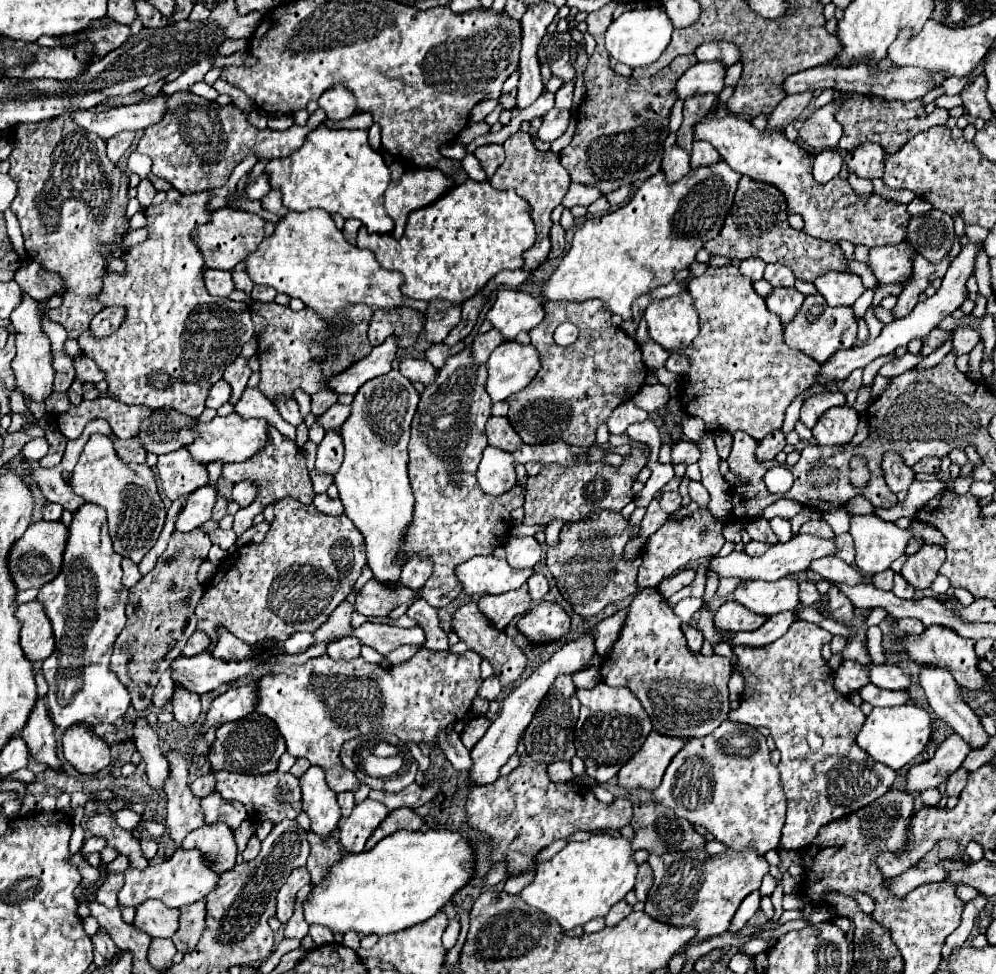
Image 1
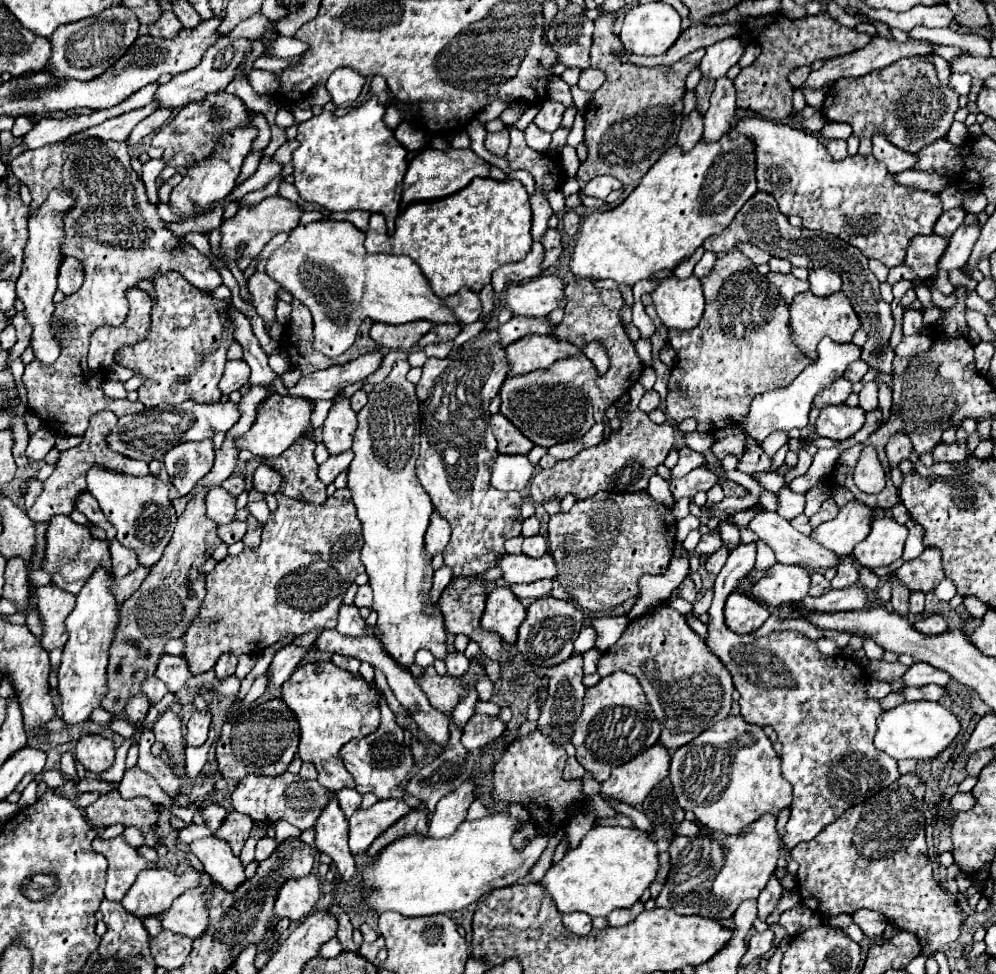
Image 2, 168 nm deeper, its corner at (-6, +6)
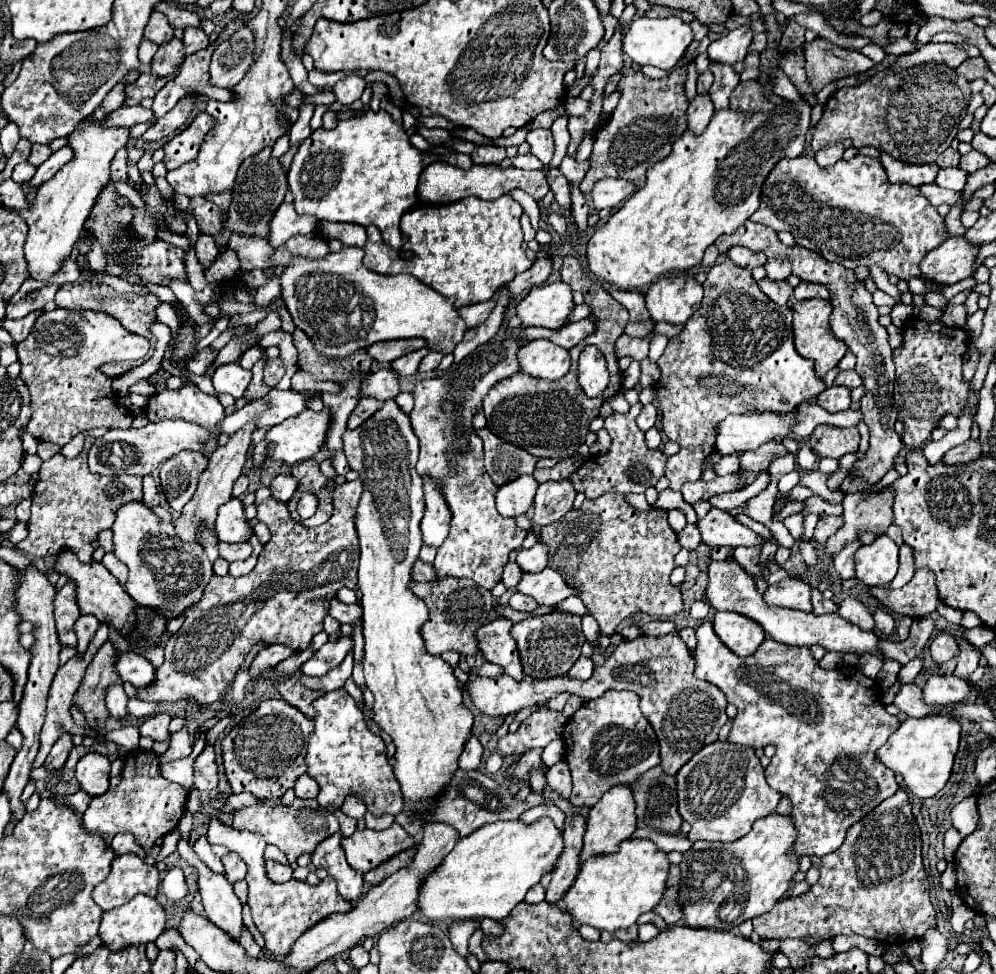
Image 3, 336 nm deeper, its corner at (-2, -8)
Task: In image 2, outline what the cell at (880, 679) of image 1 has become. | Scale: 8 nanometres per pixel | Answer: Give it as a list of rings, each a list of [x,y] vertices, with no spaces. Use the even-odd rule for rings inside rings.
[[[914,662],[902,676],[906,686],[926,686],[926,684],[938,684],[938,686],[946,686],[950,676],[946,672],[940,672],[936,668],[932,668],[930,664],[924,662]]]

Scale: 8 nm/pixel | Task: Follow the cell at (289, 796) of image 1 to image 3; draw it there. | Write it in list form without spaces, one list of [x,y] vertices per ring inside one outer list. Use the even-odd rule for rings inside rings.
[[[296,798],[292,802],[292,806],[284,806],[282,802],[278,802],[276,806],[268,806],[266,802],[260,800],[256,806],[250,806],[250,808],[244,808],[240,812],[236,812],[232,828],[262,834],[264,840],[268,844],[278,846],[286,854],[286,858],[290,862],[294,862],[304,852],[312,854],[314,848],[324,838],[330,838],[332,834],[340,832],[340,826],[338,826],[338,822],[336,822],[332,812],[320,808],[320,804],[316,800],[300,800],[300,798]]]

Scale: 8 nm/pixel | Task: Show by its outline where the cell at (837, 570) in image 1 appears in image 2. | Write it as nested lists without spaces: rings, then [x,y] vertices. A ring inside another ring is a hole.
[[[760,512],[752,518],[750,522],[750,530],[754,530],[758,534],[758,538],[762,542],[766,542],[774,552],[776,552],[776,560],[780,564],[796,564],[796,566],[804,566],[804,568],[812,568],[812,570],[828,570],[828,568],[838,568],[840,566],[840,556],[834,552],[828,552],[828,548],[822,548],[820,544],[816,544],[814,540],[808,540],[808,536],[800,534],[798,530],[794,530],[790,526],[788,520],[780,518],[776,512]]]

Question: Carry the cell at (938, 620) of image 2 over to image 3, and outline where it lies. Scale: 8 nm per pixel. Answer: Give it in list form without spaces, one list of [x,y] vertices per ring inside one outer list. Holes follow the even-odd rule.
[[[948,632],[938,634],[930,644],[930,656],[938,664],[952,660],[956,656],[956,652],[958,652],[958,640],[954,636],[950,636]]]

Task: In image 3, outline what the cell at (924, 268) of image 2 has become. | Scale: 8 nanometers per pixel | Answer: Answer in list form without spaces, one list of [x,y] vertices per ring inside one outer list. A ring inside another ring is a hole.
[[[964,236],[948,238],[936,250],[926,254],[926,258],[920,262],[920,270],[934,282],[956,284],[964,278],[974,276],[978,270],[978,250],[980,246],[968,242]]]

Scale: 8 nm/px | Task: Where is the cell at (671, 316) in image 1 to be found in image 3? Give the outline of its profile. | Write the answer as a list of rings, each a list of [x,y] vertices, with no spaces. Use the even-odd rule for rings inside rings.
[[[692,274],[660,278],[646,292],[646,308],[654,322],[686,324],[700,308],[700,302],[702,286]]]

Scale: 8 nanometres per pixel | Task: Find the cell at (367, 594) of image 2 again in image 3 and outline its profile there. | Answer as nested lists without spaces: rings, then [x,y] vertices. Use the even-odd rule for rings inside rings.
[[[332,598],[332,604],[328,608],[328,614],[338,620],[340,624],[350,624],[354,622],[356,618],[362,616],[362,608],[358,604],[344,604],[340,602],[338,598]]]

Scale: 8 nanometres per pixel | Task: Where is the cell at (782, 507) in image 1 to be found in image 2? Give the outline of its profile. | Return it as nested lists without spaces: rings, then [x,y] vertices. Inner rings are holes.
[[[756,508],[748,509],[742,512],[737,512],[730,516],[730,521],[734,522],[734,524],[740,529],[742,527],[748,526],[749,522],[758,512],[759,510]]]

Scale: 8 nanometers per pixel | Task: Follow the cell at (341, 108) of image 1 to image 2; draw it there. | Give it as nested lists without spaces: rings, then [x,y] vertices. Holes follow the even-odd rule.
[[[340,68],[340,70],[334,70],[334,74],[328,78],[326,88],[332,96],[332,102],[338,108],[342,108],[342,106],[350,106],[358,100],[364,84],[366,84],[366,78],[362,78],[360,74],[356,74],[350,68]]]

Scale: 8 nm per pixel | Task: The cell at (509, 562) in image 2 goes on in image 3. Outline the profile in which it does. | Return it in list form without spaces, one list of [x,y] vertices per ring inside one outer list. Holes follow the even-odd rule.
[[[544,568],[538,574],[526,572],[522,576],[522,582],[518,584],[518,592],[532,596],[542,606],[554,606],[554,604],[566,600],[568,596],[578,594],[578,590],[568,586],[564,582],[564,578],[552,568]]]

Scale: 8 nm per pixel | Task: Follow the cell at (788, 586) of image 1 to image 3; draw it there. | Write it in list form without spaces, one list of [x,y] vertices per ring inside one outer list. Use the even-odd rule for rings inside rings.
[[[788,578],[778,584],[768,586],[764,594],[766,604],[770,606],[782,606],[782,608],[792,608],[792,610],[802,610],[802,612],[812,612],[812,602],[810,602],[810,586],[802,580]]]

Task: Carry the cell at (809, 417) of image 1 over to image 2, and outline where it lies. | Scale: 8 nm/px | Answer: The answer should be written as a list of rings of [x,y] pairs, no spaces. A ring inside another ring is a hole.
[[[838,378],[830,388],[826,388],[824,392],[820,392],[820,396],[814,398],[814,406],[824,408],[828,404],[842,404],[846,402],[850,392],[852,392],[852,384],[846,378]]]

